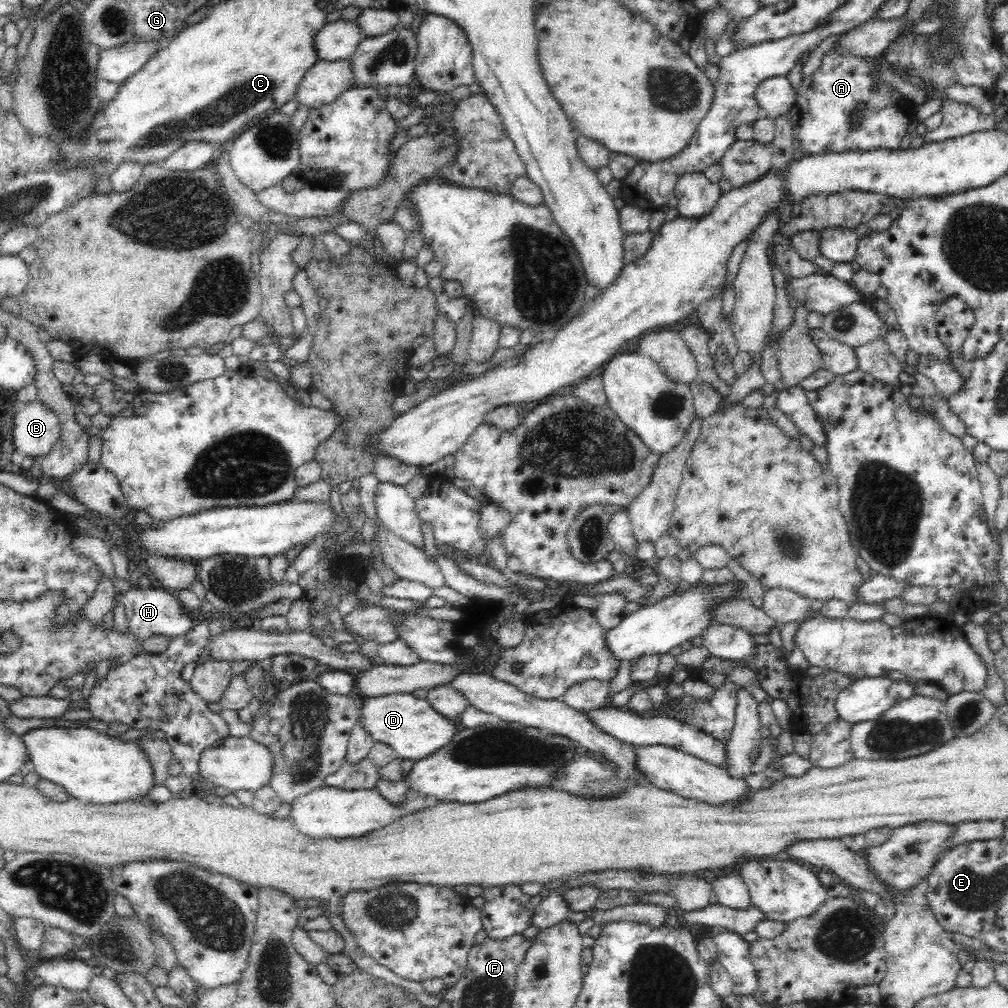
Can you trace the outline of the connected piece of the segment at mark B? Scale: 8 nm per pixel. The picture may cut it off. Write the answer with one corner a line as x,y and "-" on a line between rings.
40,400
19,406
13,418
14,452
34,460
43,459
62,438
58,415

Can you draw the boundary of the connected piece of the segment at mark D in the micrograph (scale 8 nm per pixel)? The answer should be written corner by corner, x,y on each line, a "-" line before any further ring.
412,693
362,697
357,721
362,723
364,731
374,743
388,745
398,758
406,760
420,760
432,754
436,748
442,748
459,728
457,721
445,719
430,706
426,698
417,698

